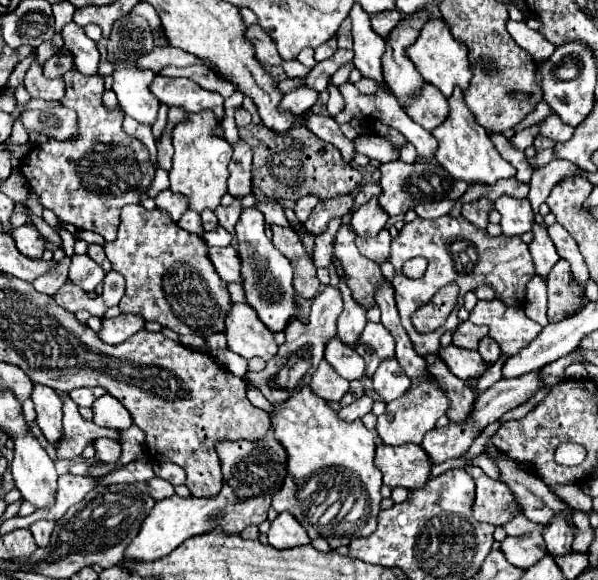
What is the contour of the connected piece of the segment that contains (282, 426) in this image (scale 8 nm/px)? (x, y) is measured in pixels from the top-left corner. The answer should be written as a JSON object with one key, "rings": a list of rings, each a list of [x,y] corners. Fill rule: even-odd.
{"rings":[[[310,385],[294,393],[290,401],[284,401],[276,407],[274,425],[278,441],[282,441],[288,451],[288,475],[282,489],[272,497],[272,507],[278,513],[294,513],[302,527],[308,529],[308,535],[326,539],[334,549],[348,545],[354,537],[372,535],[378,525],[382,501],[382,473],[374,465],[376,431],[368,431],[360,419],[354,423],[338,419],[326,401],[312,393]],[[332,491],[336,491],[338,499],[332,499]],[[346,497],[366,501],[364,519],[340,519],[340,525],[318,525],[320,515],[334,501],[342,501]]]}

